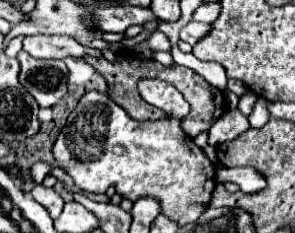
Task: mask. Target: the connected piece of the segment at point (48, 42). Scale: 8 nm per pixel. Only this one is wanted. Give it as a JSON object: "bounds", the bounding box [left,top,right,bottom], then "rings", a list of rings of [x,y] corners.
{"bounds":[23,37,103,59],"rings":[[[25,37],[23,49],[35,59],[65,59],[65,57],[103,57],[99,49],[89,49],[79,45],[73,37]]]}

